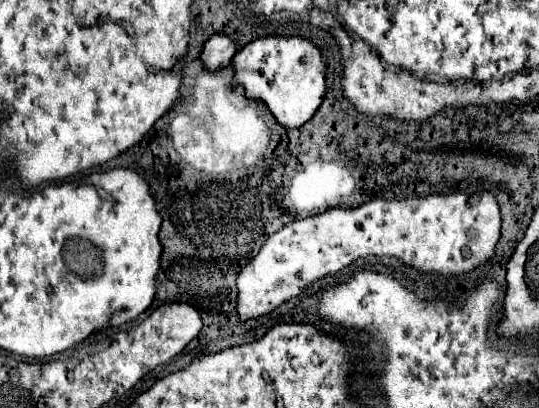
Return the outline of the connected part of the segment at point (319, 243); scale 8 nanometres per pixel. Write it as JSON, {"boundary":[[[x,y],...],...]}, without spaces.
{"boundary":[[[488,190],[478,192],[472,196],[466,192],[442,192],[442,194],[428,194],[428,196],[412,196],[412,198],[376,198],[356,208],[330,208],[318,216],[310,216],[304,220],[296,220],[284,226],[280,232],[272,234],[264,246],[260,248],[258,256],[238,274],[238,316],[240,320],[260,318],[262,314],[274,310],[284,300],[290,300],[300,294],[310,282],[324,278],[326,274],[338,272],[344,266],[352,264],[356,258],[382,254],[382,256],[396,256],[404,264],[418,268],[422,272],[438,272],[438,274],[458,274],[474,270],[476,266],[484,264],[492,254],[494,246],[500,238],[500,206],[496,196]]]}

